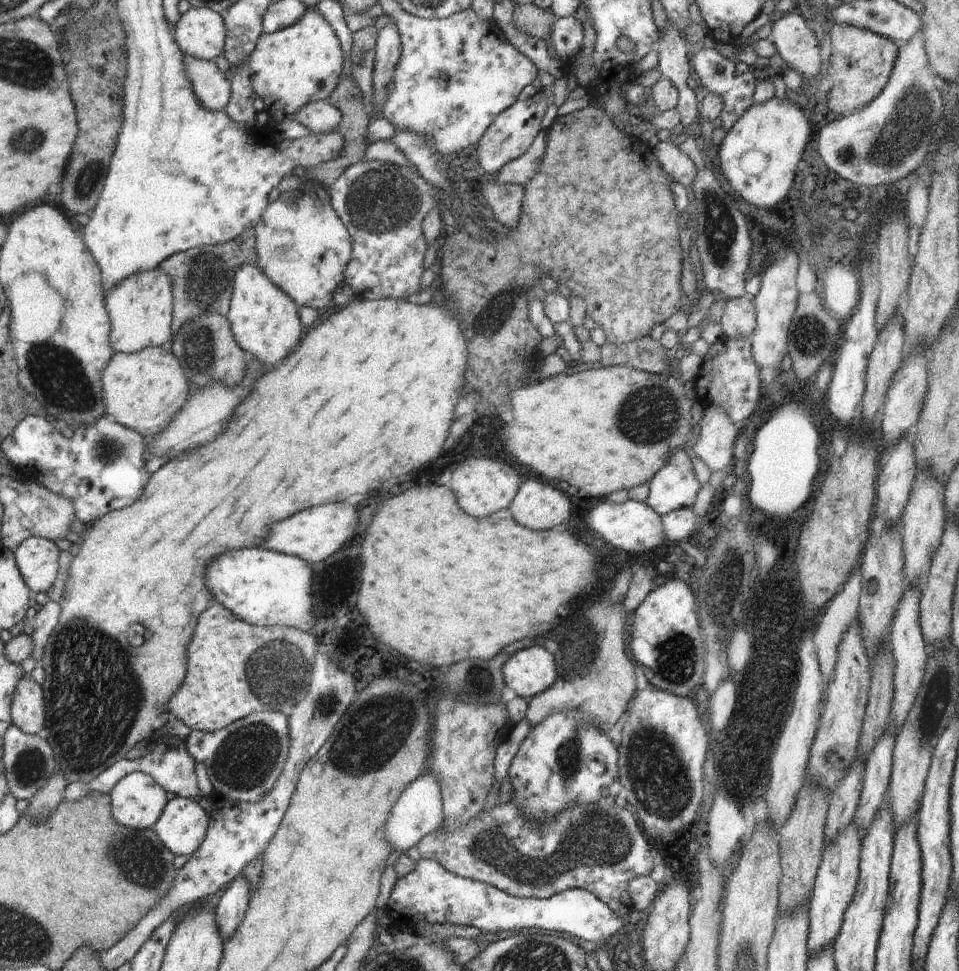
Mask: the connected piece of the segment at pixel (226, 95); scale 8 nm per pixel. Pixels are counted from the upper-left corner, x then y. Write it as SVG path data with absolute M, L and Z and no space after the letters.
M184 55L182 62L197 101L209 111L224 111L231 97L231 82L216 63L190 55Z

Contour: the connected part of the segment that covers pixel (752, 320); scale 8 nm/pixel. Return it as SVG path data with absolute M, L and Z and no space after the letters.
M748 294L730 299L721 318L723 334L728 339L748 339L756 326L755 306Z

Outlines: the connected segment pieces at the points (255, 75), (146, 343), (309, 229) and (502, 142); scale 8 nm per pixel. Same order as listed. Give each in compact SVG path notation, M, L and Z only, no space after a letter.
M307 10L301 19L288 28L276 31L275 33L264 33L255 44L247 65L249 66L249 77L255 95L258 98L259 106L272 118L273 125L282 122L286 118L294 119L294 115L310 101L326 101L332 91L339 83L343 74L342 58L343 50L339 38L336 36L330 23L318 12Z
M158 266L132 273L105 296L111 329L109 343L114 353L135 353L148 347L169 347L174 334L171 329L173 296L169 276Z
M319 181L304 182L304 192L298 200L276 200L268 203L262 213L261 222L254 228L256 250L258 255L257 267L278 287L283 290L298 306L320 310L333 304L333 294L336 288L344 284L344 271L349 263L352 243L348 229L342 224L340 217L332 208L327 191Z
M528 85L519 94L517 101L486 127L477 142L478 147L474 150L478 166L484 168L486 174L498 173L507 162L522 156L530 148L535 136L541 130L539 125L547 108L546 101L541 91L536 90L533 85Z

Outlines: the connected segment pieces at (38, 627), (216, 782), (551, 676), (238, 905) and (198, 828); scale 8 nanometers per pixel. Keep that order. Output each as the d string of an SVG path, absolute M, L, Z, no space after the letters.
M49 601L42 610L32 612L28 620L28 631L33 640L33 652L31 656L41 664L43 657L43 646L47 643L48 637L52 634L58 618L60 618L61 606L55 601Z
M280 710L252 713L219 731L192 731L185 745L188 754L206 766L217 798L257 803L272 790L288 758L288 717Z
M533 644L515 652L504 664L503 675L508 687L518 697L532 698L556 682L555 656L544 646Z
M241 876L228 885L215 910L215 921L223 941L227 941L240 926L249 907L250 891L247 881Z
M175 797L164 805L152 829L170 852L190 856L202 844L208 825L209 816L202 803Z

